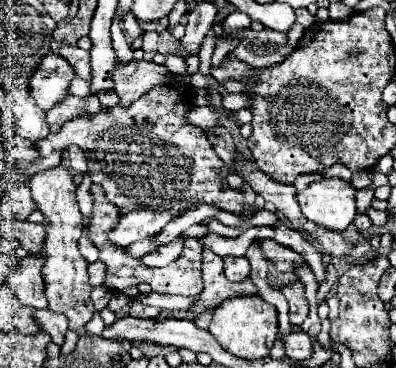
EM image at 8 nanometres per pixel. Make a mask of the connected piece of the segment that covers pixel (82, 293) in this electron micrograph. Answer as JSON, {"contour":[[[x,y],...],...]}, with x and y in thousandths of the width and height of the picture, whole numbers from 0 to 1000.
{"contour":[[[162,446],[96,467],[76,484],[81,538],[96,554],[96,571],[111,582],[116,614],[116,647],[106,663],[111,685],[111,717],[106,717],[106,755],[121,810],[121,842],[157,848],[172,875],[177,897],[187,897],[197,913],[217,913],[217,880],[237,859],[237,826],[227,815],[232,777],[222,766],[222,717],[197,685],[197,652],[207,641],[212,592],[197,571],[192,549],[192,511],[182,500],[182,473]]]}

